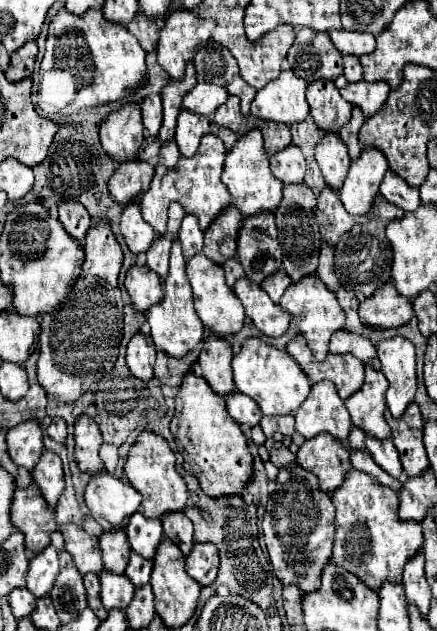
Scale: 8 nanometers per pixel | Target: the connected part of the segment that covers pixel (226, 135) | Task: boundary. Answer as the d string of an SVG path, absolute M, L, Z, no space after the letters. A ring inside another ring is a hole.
M181 110L179 118L177 118L175 140L177 140L177 146L179 146L183 156L193 156L197 152L201 136L207 134L207 132L215 134L215 136L221 136L221 140L225 142L227 150L231 150L233 144L237 142L237 134L233 134L233 130L217 126L211 116L203 116L203 114L195 114L195 112L189 112L189 110Z

